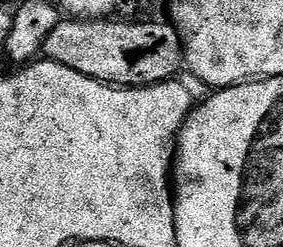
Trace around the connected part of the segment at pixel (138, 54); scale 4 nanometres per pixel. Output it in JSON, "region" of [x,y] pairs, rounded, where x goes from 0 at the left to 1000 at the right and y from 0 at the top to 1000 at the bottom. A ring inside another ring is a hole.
{"region":[[[216,77],[163,142],[148,215],[173,247],[201,247],[382,344],[477,352],[488,344],[555,344],[611,324],[643,279],[650,206],[633,134],[601,93],[565,85],[410,85],[424,77]]]}

